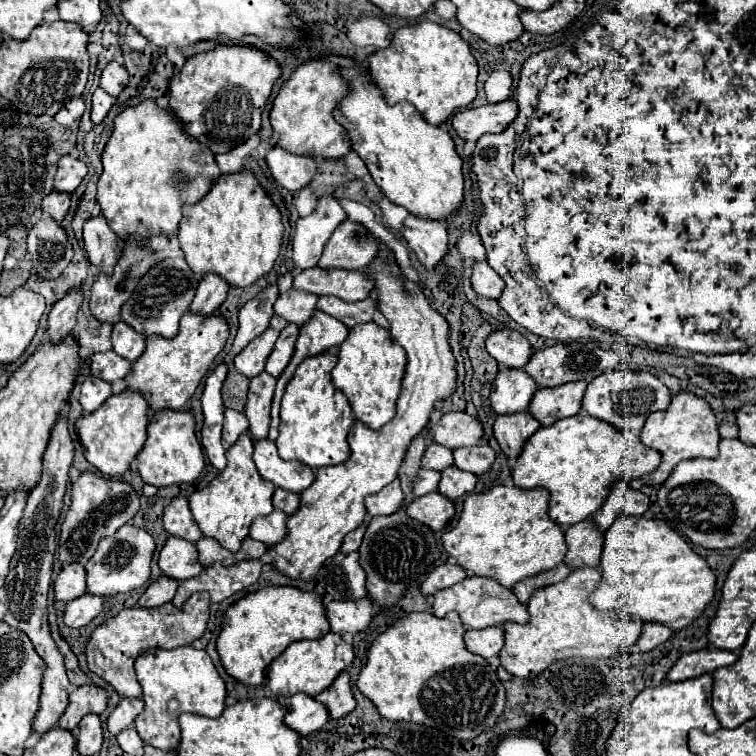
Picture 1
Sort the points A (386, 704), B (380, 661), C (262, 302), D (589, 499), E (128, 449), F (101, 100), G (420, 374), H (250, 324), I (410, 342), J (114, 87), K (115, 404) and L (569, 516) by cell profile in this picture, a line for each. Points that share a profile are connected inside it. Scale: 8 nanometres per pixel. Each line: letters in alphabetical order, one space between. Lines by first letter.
A B
C H
D L
E K
F
G I
J

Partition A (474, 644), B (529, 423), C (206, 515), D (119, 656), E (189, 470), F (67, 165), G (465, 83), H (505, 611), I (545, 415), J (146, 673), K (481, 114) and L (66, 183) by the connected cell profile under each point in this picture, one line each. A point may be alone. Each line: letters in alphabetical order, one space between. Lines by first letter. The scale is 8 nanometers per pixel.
A
B
C
D
E
F L
G
H
I
J
K

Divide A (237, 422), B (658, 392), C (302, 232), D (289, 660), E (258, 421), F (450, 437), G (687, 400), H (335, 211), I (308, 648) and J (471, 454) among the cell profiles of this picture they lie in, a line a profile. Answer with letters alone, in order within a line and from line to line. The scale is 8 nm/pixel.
A
B
C H
D I
E
F
G
J

